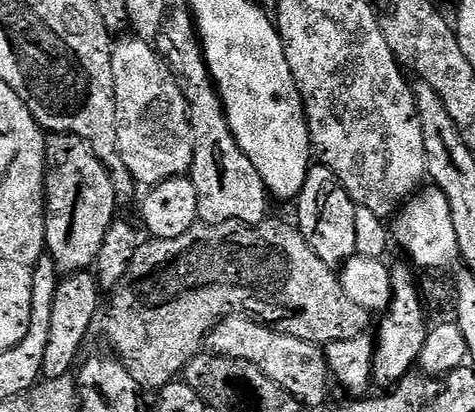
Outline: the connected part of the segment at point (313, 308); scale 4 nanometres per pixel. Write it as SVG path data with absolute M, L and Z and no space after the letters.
M274 217L266 218L263 223L258 223L255 227L236 221L228 221L227 223L199 222L192 229L188 229L188 233L180 233L180 237L172 237L171 239L150 237L147 240L147 243L146 240L139 242L137 249L134 250L132 261L128 265L128 273L124 273L124 278L114 286L113 291L109 292L110 304L107 307L105 304L104 310L101 312L100 327L102 323L102 331L106 334L107 341L114 346L112 348L113 354L121 359L128 370L148 389L161 389L164 385L175 382L185 372L186 366L192 362L195 355L203 350L206 337L214 326L230 315L245 315L267 327L273 327L275 331L292 337L300 337L300 341L319 345L325 345L332 341L348 341L352 337L367 334L368 328L366 326L372 319L371 312L356 305L352 301L352 297L348 297L348 293L344 293L341 278L336 274L335 268L331 264L325 263L320 257L316 257L312 245L308 245L308 241L293 222L281 223Z

